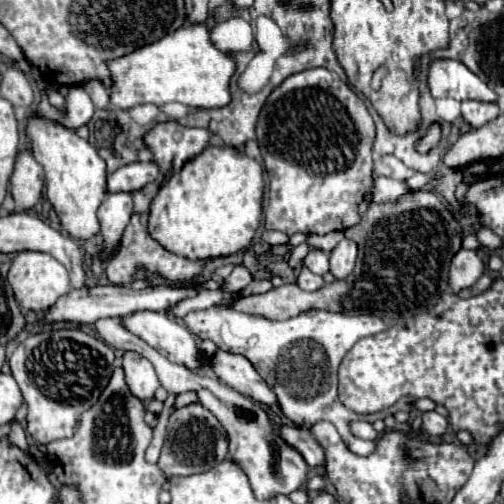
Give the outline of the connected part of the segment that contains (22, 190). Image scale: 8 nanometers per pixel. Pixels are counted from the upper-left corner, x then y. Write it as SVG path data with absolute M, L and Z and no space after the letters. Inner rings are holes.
M26 149L18 155L14 173L10 177L10 191L16 201L16 211L30 209L38 203L44 189L42 165L34 159L32 151Z

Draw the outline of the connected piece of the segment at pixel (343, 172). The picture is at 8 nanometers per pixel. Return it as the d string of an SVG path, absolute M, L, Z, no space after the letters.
M324 67L290 75L266 99L256 135L270 177L270 199L264 215L266 229L278 229L288 235L298 231L324 235L344 231L360 221L372 199L372 141L376 131L364 101L344 81Z

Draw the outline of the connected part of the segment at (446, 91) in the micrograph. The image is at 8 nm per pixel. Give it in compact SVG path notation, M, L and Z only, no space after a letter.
M432 59L428 65L428 87L432 97L452 97L456 101L496 101L498 97L478 75L456 59Z

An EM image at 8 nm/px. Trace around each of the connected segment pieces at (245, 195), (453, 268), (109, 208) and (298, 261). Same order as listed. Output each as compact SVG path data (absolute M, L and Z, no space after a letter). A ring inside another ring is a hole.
M208 147L208 151L202 151L196 159L188 161L180 173L172 175L160 187L150 205L148 233L164 249L186 259L228 257L238 251L244 251L250 245L262 217L262 195L262 167L254 159L250 159L244 151L236 147Z
M460 249L450 261L448 285L454 293L460 293L462 289L472 287L482 273L484 273L484 261L478 255L478 251Z
M108 193L98 209L102 245L112 251L122 239L124 227L128 225L134 211L132 193Z
M302 243L302 245L298 245L298 247L296 247L294 251L292 251L292 255L290 255L290 259L288 259L288 263L290 263L290 267L292 267L292 269L296 269L296 267L300 267L308 251L310 251L310 245L308 245L308 243Z

